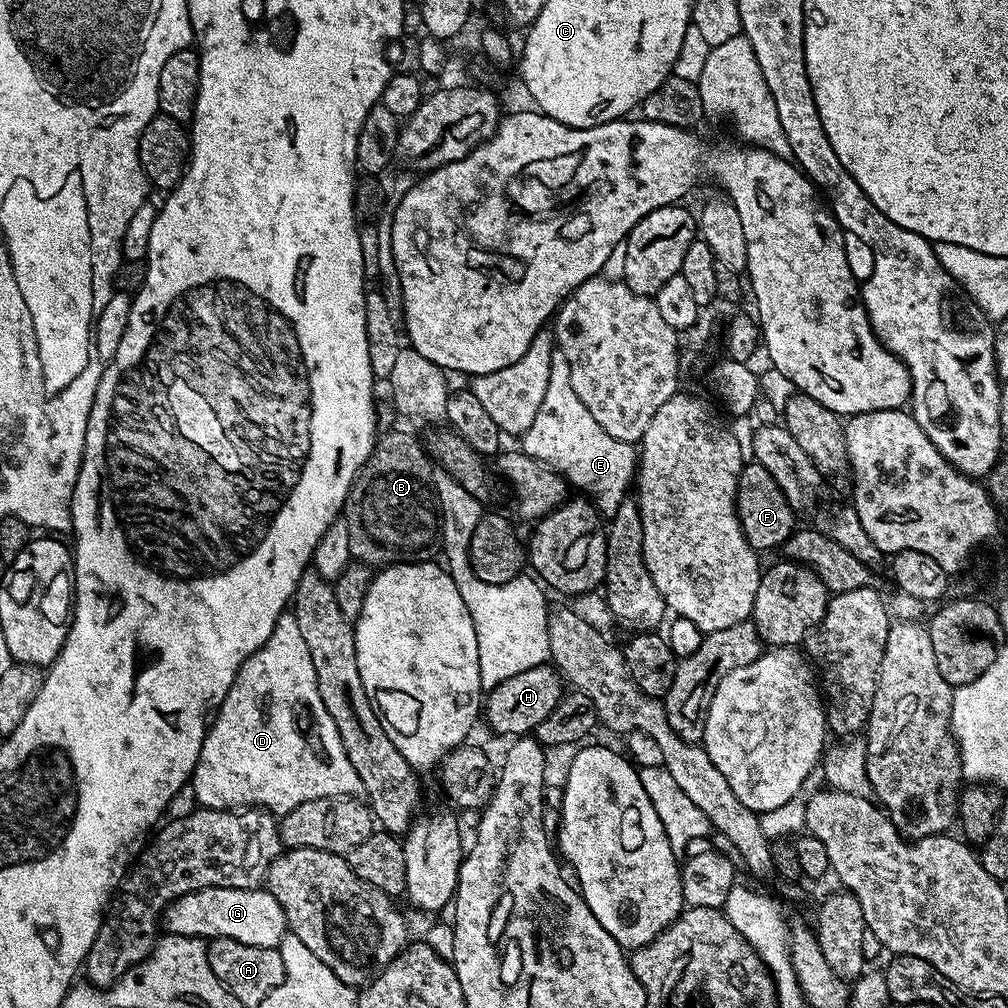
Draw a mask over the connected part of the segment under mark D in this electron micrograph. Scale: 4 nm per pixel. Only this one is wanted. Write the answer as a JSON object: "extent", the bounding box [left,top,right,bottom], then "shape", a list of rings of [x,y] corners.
{"extent":[190,611,363,818],"shape":[[[291,611],[282,613],[278,622],[274,622],[270,638],[266,638],[264,645],[250,654],[246,662],[242,662],[226,698],[207,725],[196,770],[192,773],[190,792],[191,788],[199,807],[225,810],[259,808],[277,818],[294,810],[294,806],[314,798],[356,798],[363,793],[362,782],[354,766],[350,766],[350,758],[342,746],[338,726],[334,726],[334,718],[330,718],[326,706],[322,706],[314,661],[310,658],[310,650],[298,631],[298,622]]]}

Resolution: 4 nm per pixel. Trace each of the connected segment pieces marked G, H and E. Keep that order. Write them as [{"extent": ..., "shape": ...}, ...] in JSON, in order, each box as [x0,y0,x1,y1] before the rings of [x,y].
[{"extent":[162,887,289,948],"shape":[[[263,887],[259,888],[203,888],[190,894],[182,894],[164,910],[162,928],[165,933],[176,938],[234,938],[238,942],[246,942],[246,946],[262,946],[263,948],[279,948],[282,938],[289,931],[288,919],[284,917],[282,906],[278,906],[278,898]]]},{"extent":[482,663,566,738],"shape":[[[549,663],[539,664],[514,674],[513,678],[506,678],[506,682],[498,682],[498,686],[487,689],[482,700],[482,716],[488,719],[488,724],[500,736],[515,738],[535,733],[536,727],[543,722],[558,706],[558,702],[565,695],[566,684]]]},{"extent":[522,350,638,509],"shape":[[[558,350],[552,354],[550,386],[546,386],[546,398],[542,398],[542,406],[538,406],[538,414],[534,414],[530,430],[524,432],[522,443],[522,451],[527,456],[553,468],[569,485],[581,484],[593,501],[601,505],[609,504],[609,509],[622,506],[633,487],[638,471],[637,445],[610,438],[610,434],[598,426],[586,402],[582,402],[574,386],[570,386],[570,362],[566,362]]]}]

